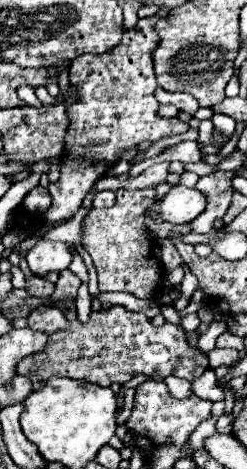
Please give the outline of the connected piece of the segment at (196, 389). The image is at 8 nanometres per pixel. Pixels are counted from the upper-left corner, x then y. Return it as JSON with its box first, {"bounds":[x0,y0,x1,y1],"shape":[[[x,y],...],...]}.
{"bounds":[192,369,224,401],"shape":[[[206,369],[198,379],[192,381],[192,393],[198,395],[200,399],[210,399],[210,401],[224,399],[224,391],[218,387],[218,381],[212,369]]]}

